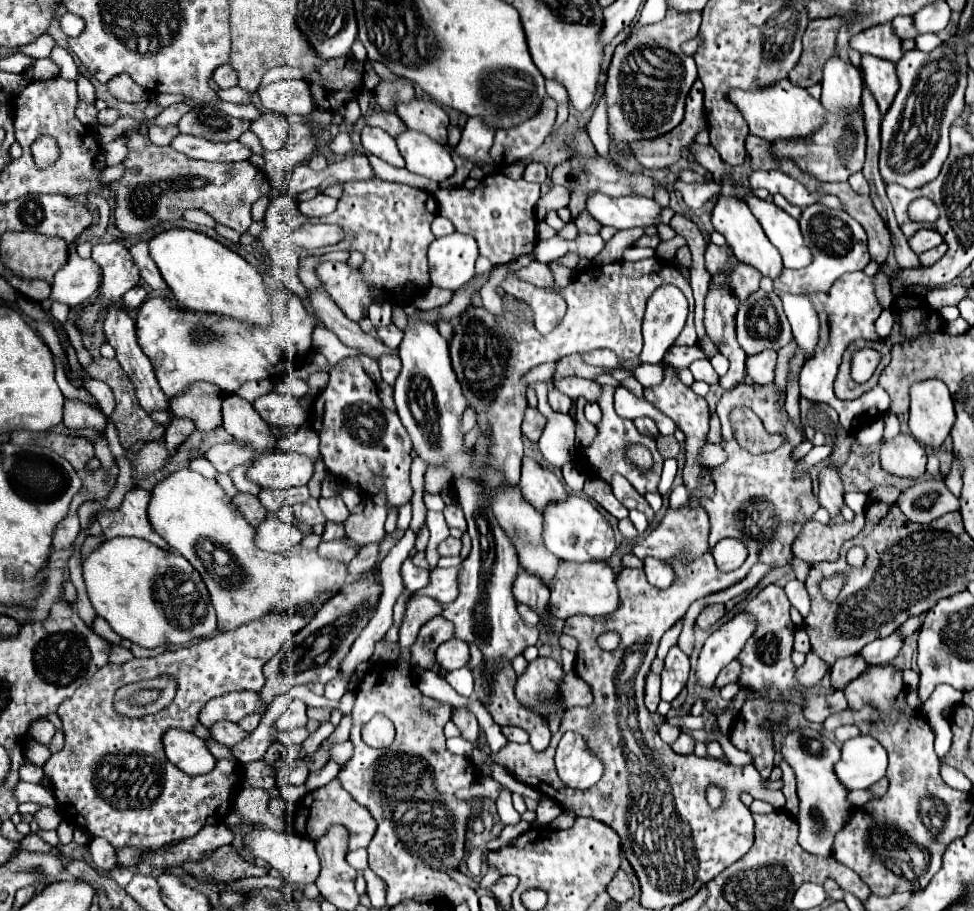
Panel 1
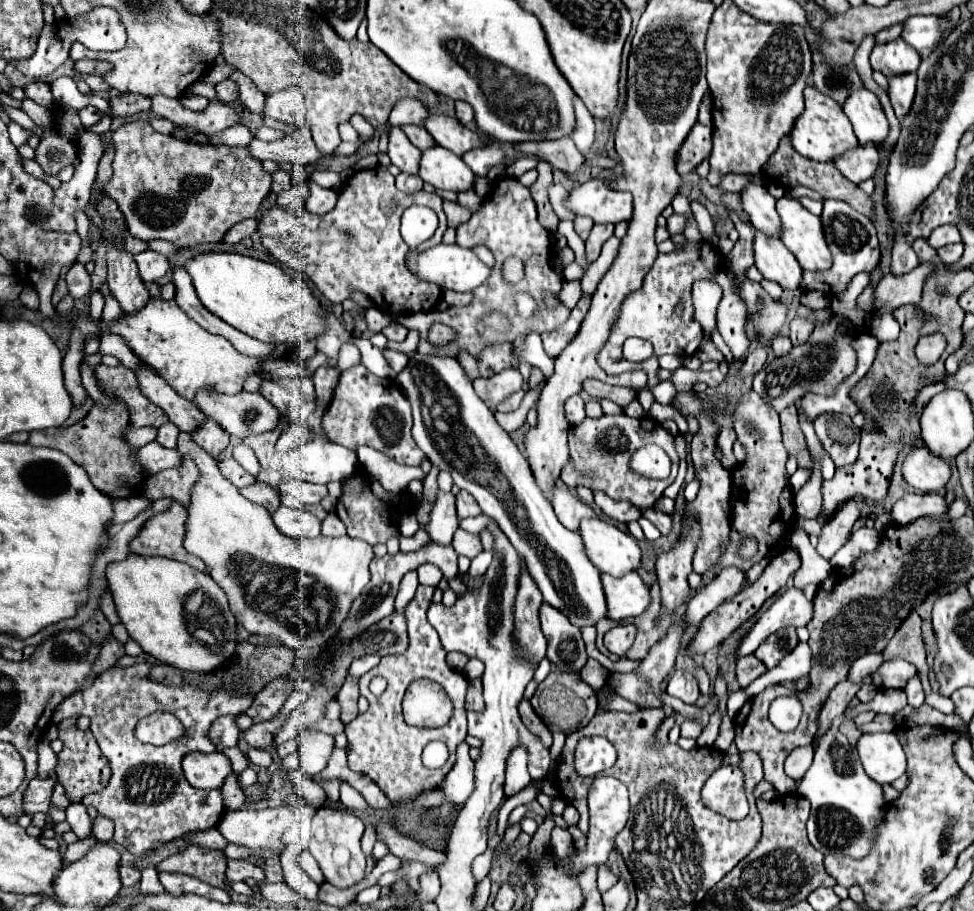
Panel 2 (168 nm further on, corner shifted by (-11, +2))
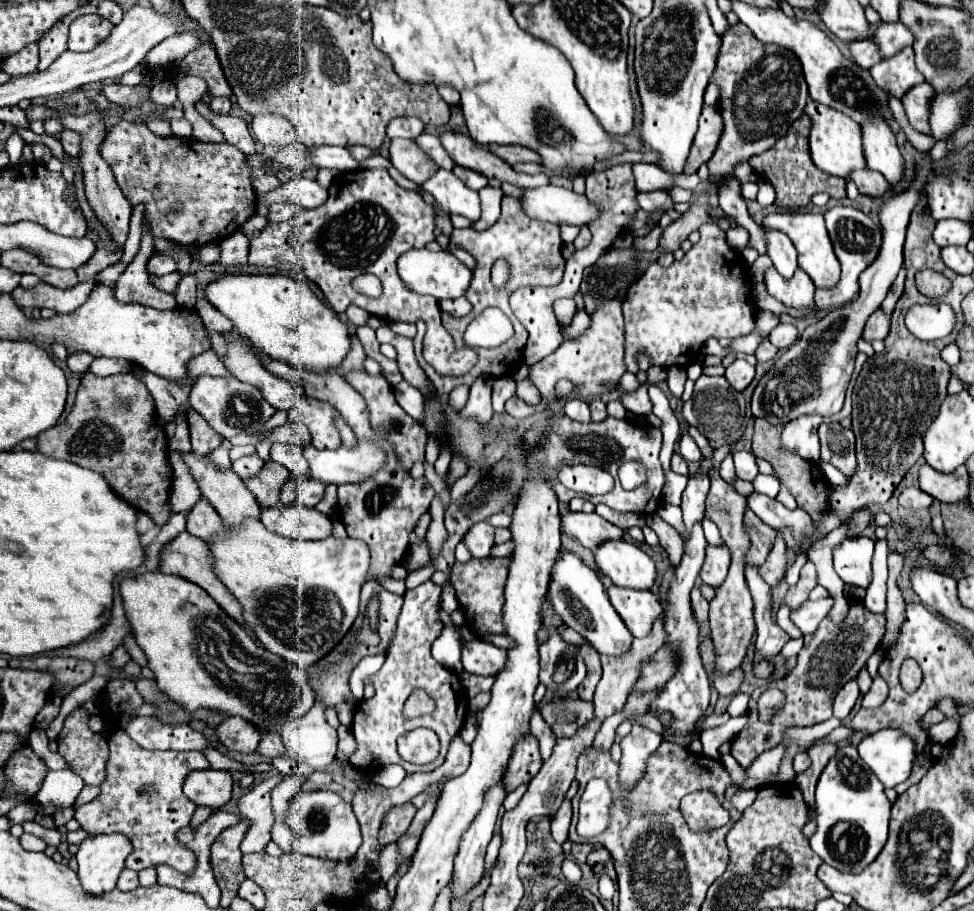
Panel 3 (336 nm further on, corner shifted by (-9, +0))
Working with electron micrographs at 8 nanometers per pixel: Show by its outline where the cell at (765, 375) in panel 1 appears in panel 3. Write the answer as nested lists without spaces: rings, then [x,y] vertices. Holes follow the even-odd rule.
[[[781,323],[769,333],[769,341],[777,347],[789,347],[795,339],[797,339],[797,327],[789,323]]]

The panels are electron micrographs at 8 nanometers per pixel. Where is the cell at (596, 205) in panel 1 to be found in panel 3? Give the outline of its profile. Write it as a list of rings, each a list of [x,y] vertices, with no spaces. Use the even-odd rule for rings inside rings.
[[[551,183],[537,189],[523,189],[519,201],[531,219],[555,225],[587,225],[599,215],[597,207],[585,195]]]

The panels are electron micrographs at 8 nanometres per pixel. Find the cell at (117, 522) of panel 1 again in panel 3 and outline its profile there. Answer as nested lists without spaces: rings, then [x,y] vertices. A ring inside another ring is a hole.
[[[187,531],[181,533],[173,543],[169,543],[169,545],[163,549],[161,569],[159,569],[159,571],[161,571],[161,573],[167,573],[167,575],[179,575],[179,577],[183,577],[183,579],[187,579],[187,581],[199,585],[201,589],[205,589],[205,591],[209,593],[209,597],[211,597],[219,607],[223,607],[223,611],[225,611],[227,615],[231,615],[231,619],[235,619],[237,623],[245,625],[245,621],[243,621],[243,609],[241,609],[239,601],[229,593],[229,589],[227,589],[227,587],[219,581],[219,577],[215,575],[215,571],[213,571],[213,555],[211,555],[211,551],[209,551],[209,545],[203,543],[201,539],[189,535]]]

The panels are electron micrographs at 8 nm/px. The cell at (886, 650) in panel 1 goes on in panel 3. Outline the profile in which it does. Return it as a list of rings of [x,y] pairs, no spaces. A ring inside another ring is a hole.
[[[851,679],[851,681],[837,693],[837,697],[835,697],[835,701],[833,701],[833,717],[837,717],[837,719],[843,721],[843,719],[851,713],[851,709],[853,709],[853,705],[855,705],[857,697],[859,697],[859,687],[857,687],[857,681]]]

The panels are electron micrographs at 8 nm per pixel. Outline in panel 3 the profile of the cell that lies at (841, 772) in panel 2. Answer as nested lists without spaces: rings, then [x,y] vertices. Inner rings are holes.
[[[847,745],[839,747],[835,757],[829,761],[825,771],[821,773],[821,779],[817,783],[817,831],[809,839],[811,849],[831,867],[843,873],[861,873],[869,863],[875,861],[875,857],[881,853],[885,841],[887,841],[887,825],[889,825],[889,813],[891,803],[883,793],[881,781],[875,777],[875,773],[863,763],[857,749]]]

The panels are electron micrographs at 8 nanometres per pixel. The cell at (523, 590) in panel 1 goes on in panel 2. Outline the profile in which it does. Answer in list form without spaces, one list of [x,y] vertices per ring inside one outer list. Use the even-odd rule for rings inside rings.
[[[545,603],[539,609],[539,619],[547,637],[549,661],[561,671],[579,671],[587,661],[581,631],[559,609]]]

